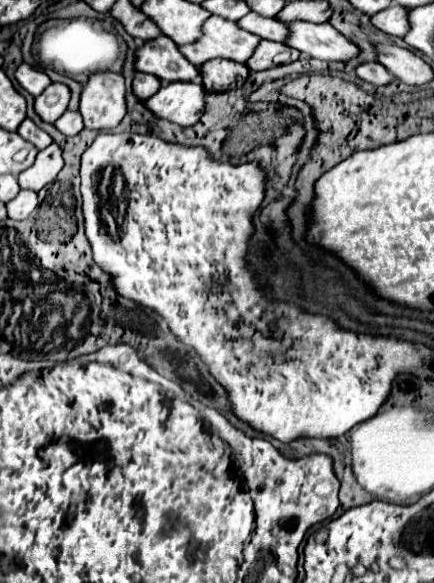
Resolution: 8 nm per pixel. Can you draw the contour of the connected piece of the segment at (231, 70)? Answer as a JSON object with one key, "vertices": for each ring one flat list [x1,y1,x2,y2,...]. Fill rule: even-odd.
{"vertices":[[208,60,200,68,200,76,206,92,224,92,240,88,240,82,248,78,248,68,232,60]]}

